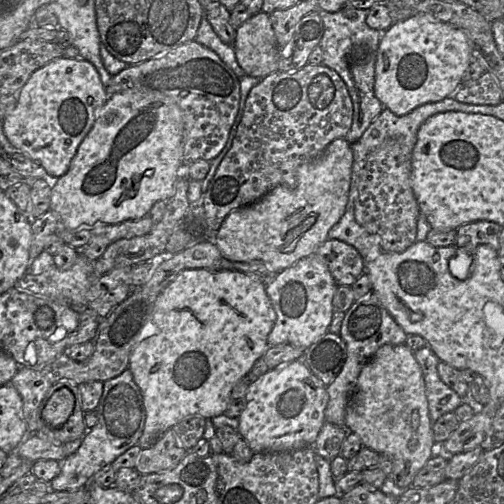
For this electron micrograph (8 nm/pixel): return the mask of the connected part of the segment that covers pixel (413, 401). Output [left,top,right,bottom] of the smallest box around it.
[345,343,435,488]

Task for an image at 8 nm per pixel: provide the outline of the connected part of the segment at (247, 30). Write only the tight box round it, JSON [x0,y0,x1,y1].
[233,12,281,79]

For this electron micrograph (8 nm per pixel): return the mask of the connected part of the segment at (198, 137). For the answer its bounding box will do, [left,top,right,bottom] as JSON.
[108,40,240,166]

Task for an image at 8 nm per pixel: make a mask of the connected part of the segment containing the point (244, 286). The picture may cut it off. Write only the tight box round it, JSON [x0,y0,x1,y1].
[128,268,276,449]

